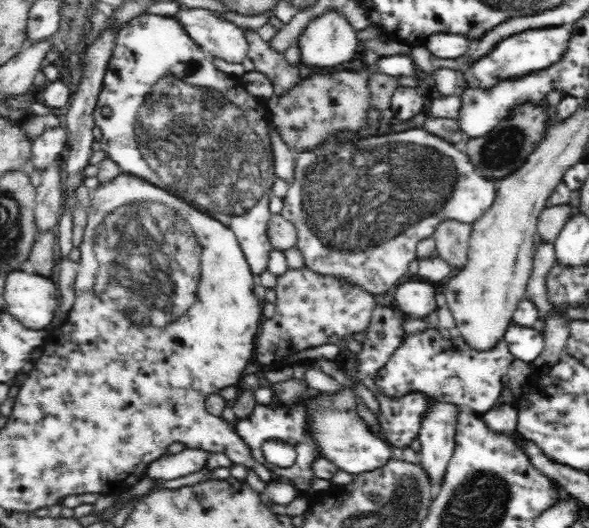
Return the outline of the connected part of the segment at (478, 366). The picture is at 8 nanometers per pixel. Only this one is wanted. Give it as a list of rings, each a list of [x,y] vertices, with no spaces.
[[[429,329],[424,333],[410,334],[379,370],[374,384],[386,397],[422,392],[439,402],[453,403],[482,415],[498,402],[500,392],[504,389],[500,379],[508,373],[514,360],[504,340],[498,342],[495,348],[480,352],[470,348],[463,337],[454,337],[448,341],[438,330]]]

